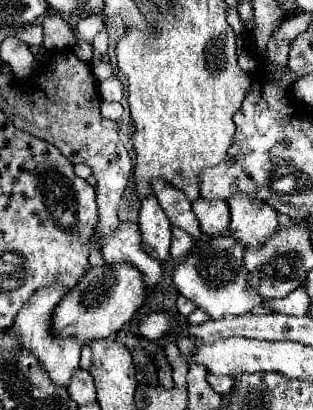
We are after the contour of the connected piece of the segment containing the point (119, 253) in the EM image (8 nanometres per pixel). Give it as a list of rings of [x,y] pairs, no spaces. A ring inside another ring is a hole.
[[[121,222],[115,228],[115,232],[111,232],[111,236],[103,238],[101,256],[107,264],[129,262],[129,264],[137,266],[143,272],[145,282],[149,286],[155,286],[163,276],[161,262],[147,256],[143,252],[143,248],[139,246],[139,242],[141,242],[139,226],[133,224],[133,222]]]

